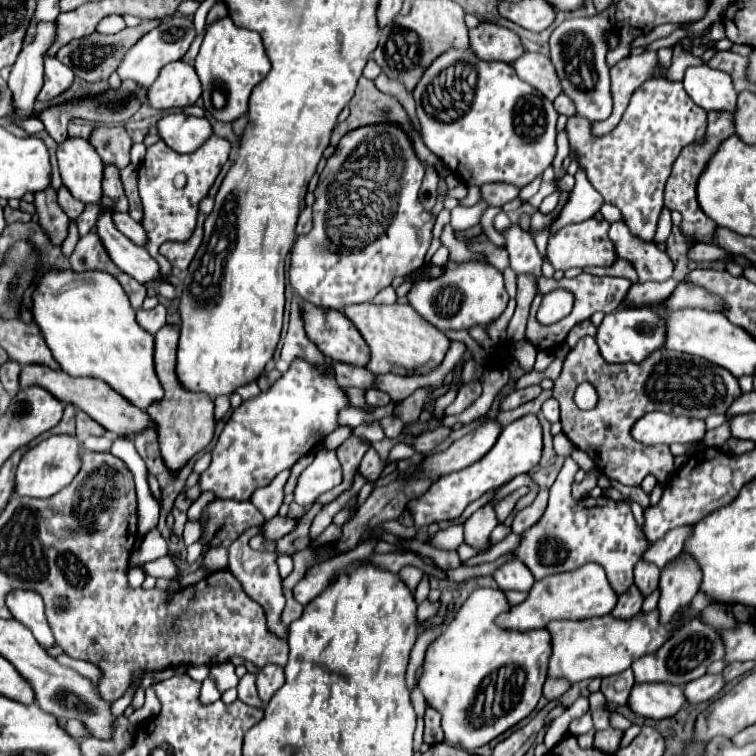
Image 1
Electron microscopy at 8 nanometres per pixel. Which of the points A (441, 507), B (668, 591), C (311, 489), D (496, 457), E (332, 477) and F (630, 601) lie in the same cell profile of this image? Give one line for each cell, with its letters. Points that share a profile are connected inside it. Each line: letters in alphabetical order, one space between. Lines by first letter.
A D
B
C E
F

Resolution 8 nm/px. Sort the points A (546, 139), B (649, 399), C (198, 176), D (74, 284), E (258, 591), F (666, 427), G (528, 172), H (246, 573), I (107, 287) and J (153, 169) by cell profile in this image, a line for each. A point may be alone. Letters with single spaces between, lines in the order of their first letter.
A G
B
C J
D I
E H
F

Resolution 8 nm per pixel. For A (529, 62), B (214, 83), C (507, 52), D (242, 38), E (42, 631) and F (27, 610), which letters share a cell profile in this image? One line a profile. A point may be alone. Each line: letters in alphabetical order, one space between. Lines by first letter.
A
B D
C
E F

